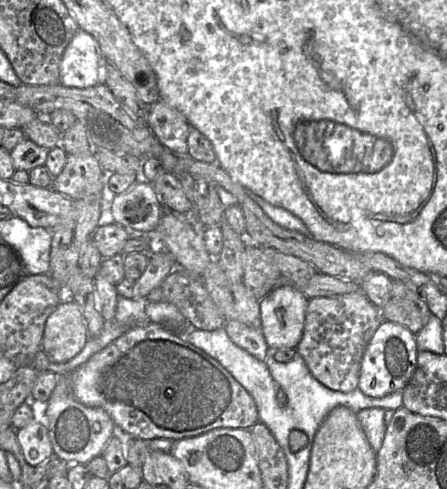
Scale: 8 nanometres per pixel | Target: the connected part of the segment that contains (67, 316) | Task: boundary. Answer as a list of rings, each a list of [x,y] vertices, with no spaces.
[[[73,301],[61,303],[47,318],[42,351],[53,363],[65,363],[74,358],[89,339],[86,323]]]

